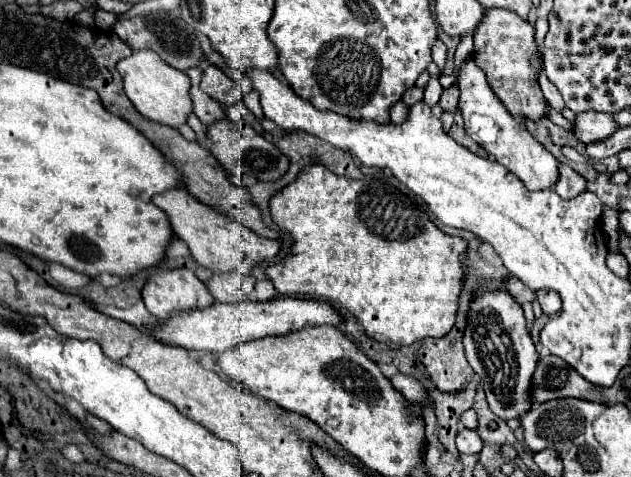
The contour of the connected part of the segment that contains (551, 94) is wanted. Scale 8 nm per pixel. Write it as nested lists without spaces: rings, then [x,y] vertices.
[[[543,68],[539,70],[539,86],[541,86],[541,90],[543,90],[545,100],[547,100],[555,110],[561,112],[561,108],[565,106],[565,104],[563,104],[563,98],[561,98],[561,94],[559,94],[559,90],[553,86],[553,82],[547,80],[547,74],[545,74]]]

